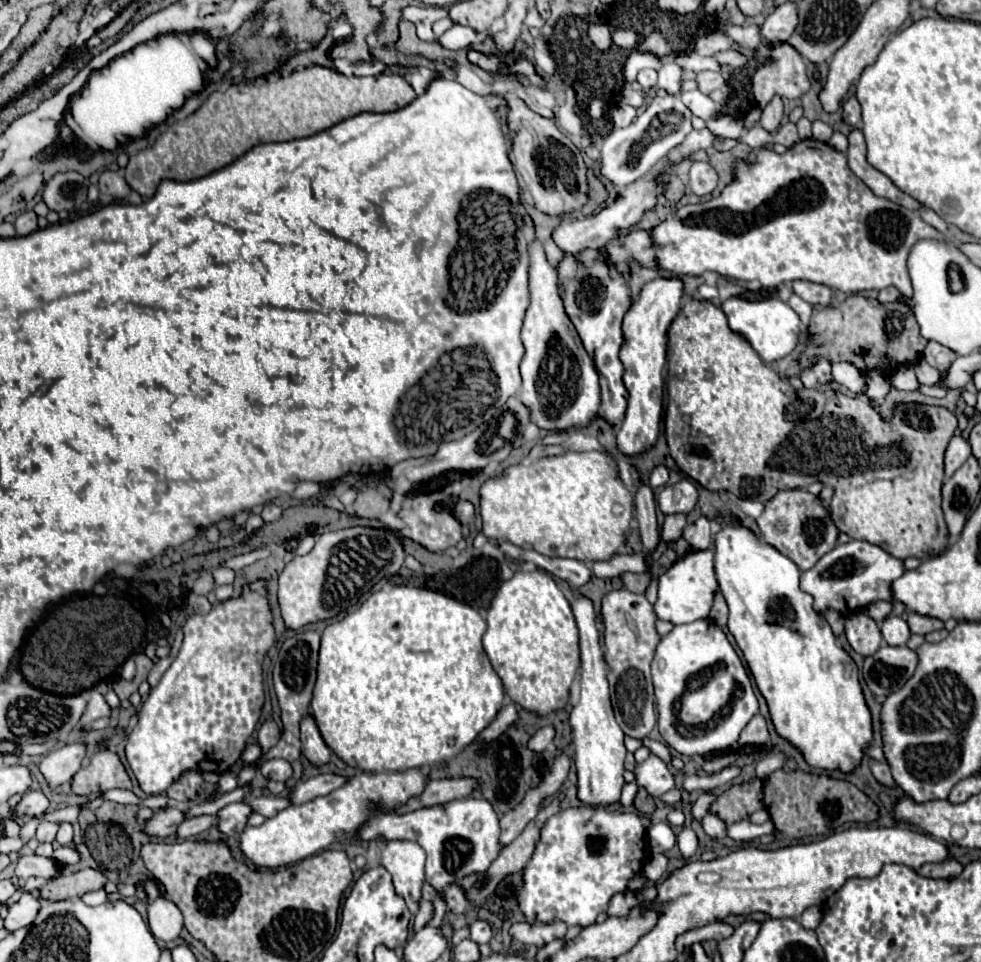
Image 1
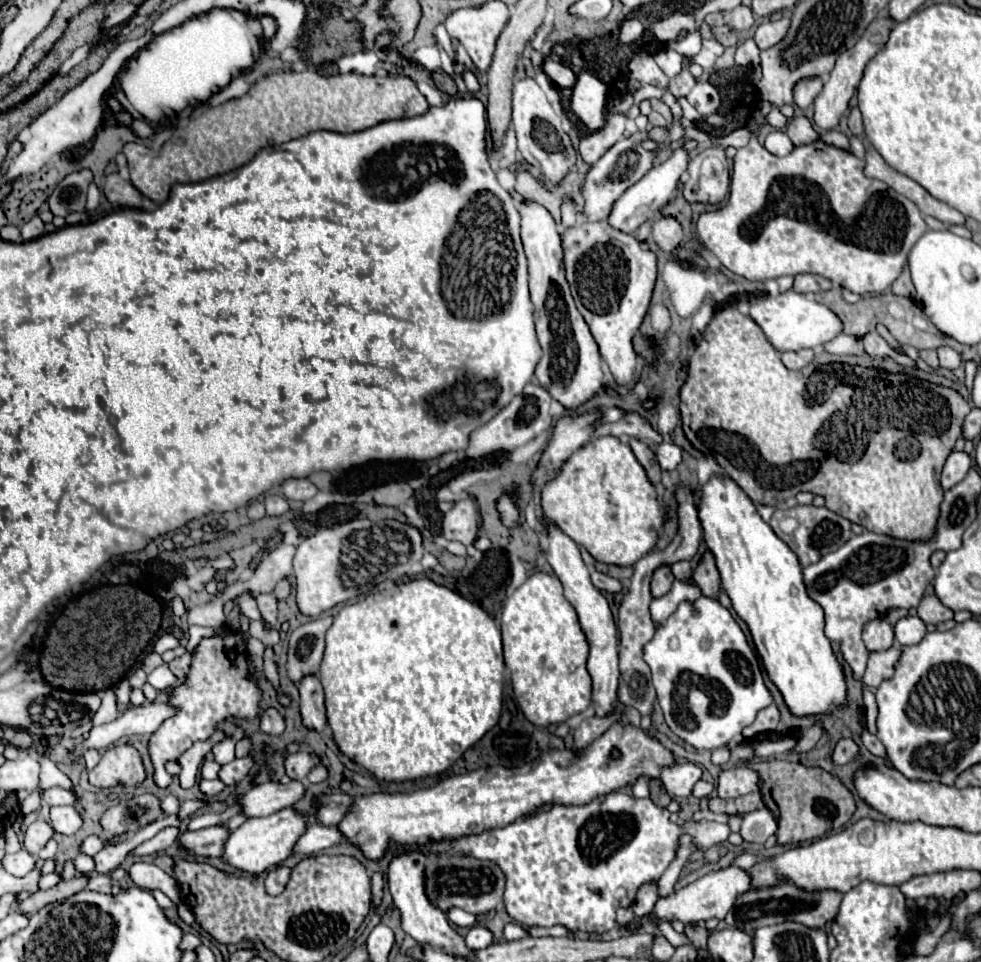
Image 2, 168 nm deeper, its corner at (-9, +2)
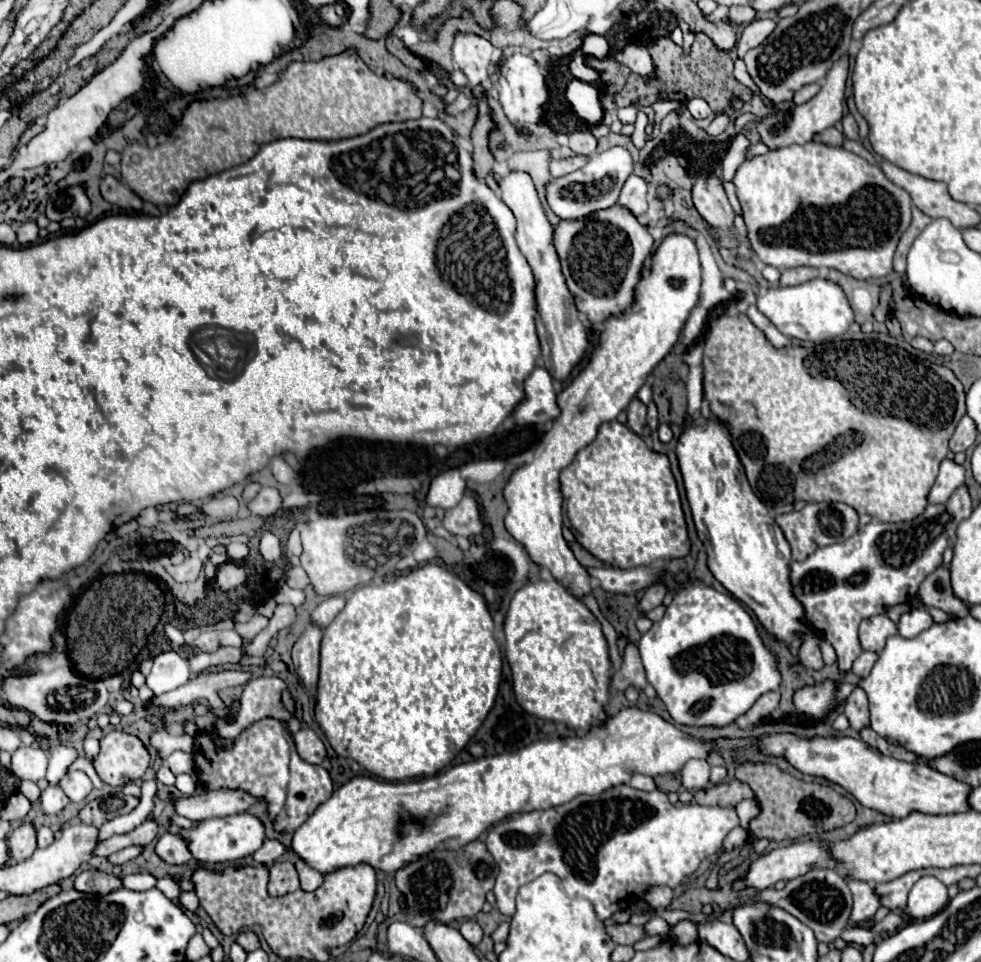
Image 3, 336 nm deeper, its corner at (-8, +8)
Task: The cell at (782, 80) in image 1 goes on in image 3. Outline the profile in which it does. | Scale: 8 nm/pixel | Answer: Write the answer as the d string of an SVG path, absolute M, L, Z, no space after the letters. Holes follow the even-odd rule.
M808 84L808 86L800 88L800 90L796 92L796 96L794 96L794 102L796 102L796 104L804 104L804 102L808 102L818 90L820 90L820 84Z

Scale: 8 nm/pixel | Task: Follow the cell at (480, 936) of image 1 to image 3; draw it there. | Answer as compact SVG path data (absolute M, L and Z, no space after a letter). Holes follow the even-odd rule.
M466 920L462 926L460 926L460 934L470 942L470 944L480 944L482 942L482 928L474 922L474 920Z

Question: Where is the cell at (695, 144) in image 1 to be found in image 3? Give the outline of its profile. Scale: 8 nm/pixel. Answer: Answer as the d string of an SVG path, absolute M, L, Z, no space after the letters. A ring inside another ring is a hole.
M632 174L628 178L628 182L622 186L618 206L624 206L626 210L632 210L632 214L636 214L636 216L642 216L648 210L646 190L648 190L646 180L642 176Z

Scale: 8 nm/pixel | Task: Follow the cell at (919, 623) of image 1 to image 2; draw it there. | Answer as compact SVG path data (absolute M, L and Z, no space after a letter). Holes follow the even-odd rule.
M935 594L923 596L917 610L919 610L919 618L925 620L925 624L939 624L939 622L945 622L945 620L953 618L953 610L943 606L941 600Z

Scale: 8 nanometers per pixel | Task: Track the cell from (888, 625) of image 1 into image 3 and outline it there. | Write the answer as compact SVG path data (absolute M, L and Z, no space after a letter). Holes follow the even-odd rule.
M912 608L910 612L904 612L900 616L900 622L898 622L898 634L904 636L904 638L914 638L918 636L922 630L930 628L934 622L932 622L932 616L926 612L926 608Z

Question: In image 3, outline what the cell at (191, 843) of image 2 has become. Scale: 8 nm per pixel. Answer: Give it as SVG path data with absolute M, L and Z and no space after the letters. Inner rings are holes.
M164 834L156 844L156 854L170 864L186 864L192 854L188 854L188 842L180 834Z

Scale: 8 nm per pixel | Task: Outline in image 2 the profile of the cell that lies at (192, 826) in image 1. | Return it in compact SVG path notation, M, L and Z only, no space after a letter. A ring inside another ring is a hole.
M165 828L157 836L153 836L151 840L147 840L147 842L139 844L135 850L131 850L131 856L151 856L155 852L161 852L161 850L173 846L177 836L179 836L177 828Z

